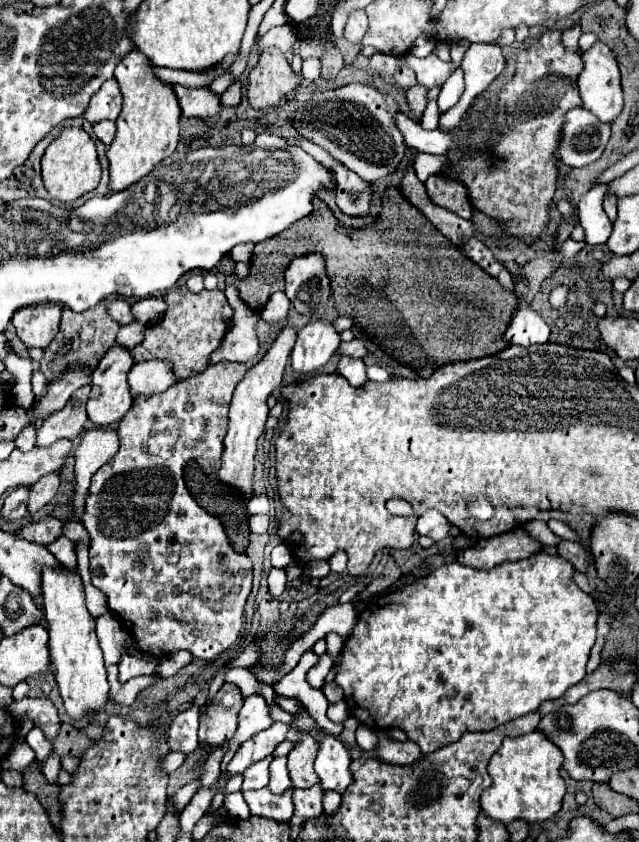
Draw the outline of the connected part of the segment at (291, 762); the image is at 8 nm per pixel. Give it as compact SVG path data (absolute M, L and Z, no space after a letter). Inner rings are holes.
M306 732L298 734L298 744L288 754L288 772L294 788L310 788L318 782L318 774L314 770L314 758L318 752L318 744Z

